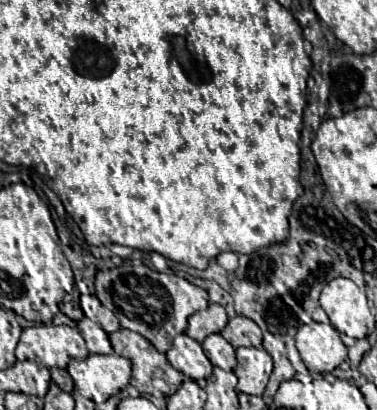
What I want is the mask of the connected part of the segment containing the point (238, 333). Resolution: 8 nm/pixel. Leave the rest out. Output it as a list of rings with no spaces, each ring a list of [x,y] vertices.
[[[234,316],[228,320],[226,328],[222,330],[222,336],[234,346],[254,346],[254,348],[262,348],[262,332],[258,328],[256,322],[252,322],[250,318],[244,316]]]

